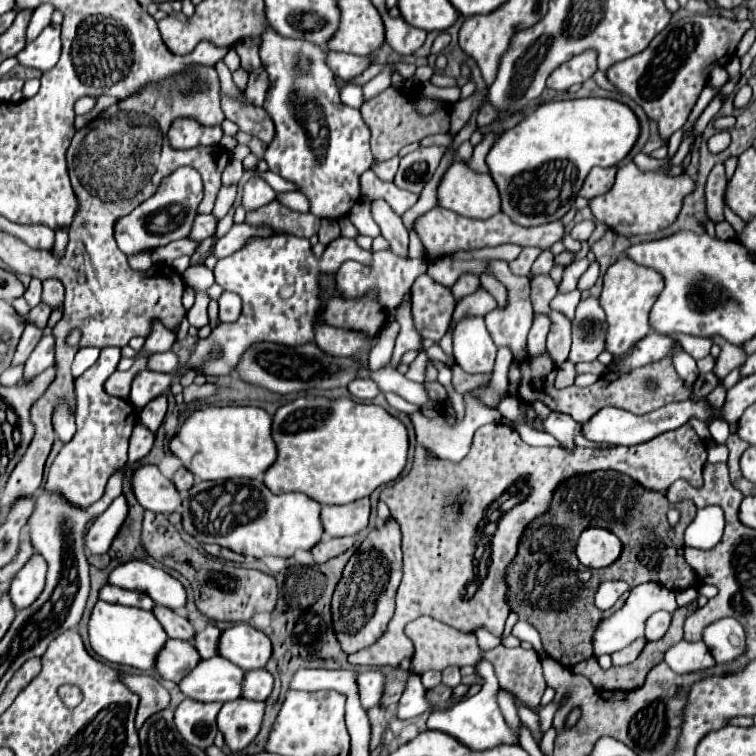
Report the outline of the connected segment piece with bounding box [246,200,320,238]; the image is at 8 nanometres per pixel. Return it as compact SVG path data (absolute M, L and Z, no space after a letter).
M272 200L266 206L250 210L246 214L246 222L248 224L270 224L270 228L274 228L276 232L294 234L302 238L314 236L320 226L320 220L316 216L302 216L300 212L294 212L290 208L286 210L286 206L282 206L282 202L278 200Z

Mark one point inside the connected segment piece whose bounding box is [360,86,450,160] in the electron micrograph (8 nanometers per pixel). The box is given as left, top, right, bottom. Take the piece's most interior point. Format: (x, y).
(392, 117)

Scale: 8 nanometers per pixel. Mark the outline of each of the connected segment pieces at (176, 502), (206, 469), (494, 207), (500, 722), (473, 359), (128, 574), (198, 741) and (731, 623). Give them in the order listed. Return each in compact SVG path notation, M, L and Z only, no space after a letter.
M144 464L136 468L130 484L136 500L146 510L172 514L176 508L180 508L182 500L178 490L166 476L162 476L158 466L154 464Z
M206 406L192 412L170 440L170 452L182 460L196 480L262 478L276 460L276 444L270 436L272 418L256 406Z
M454 160L446 170L446 174L442 176L436 188L436 200L438 200L438 206L448 208L466 218L490 218L496 212L500 212L498 190L494 188L494 180L490 180L490 174L478 174L470 170L468 164L462 160Z
M488 696L488 700L458 702L454 708L446 712L432 712L428 718L428 730L450 734L456 740L460 740L464 746L474 748L474 750L486 750L486 748L494 748L500 744L518 744L518 734L506 724L498 706L494 712L492 696Z
M464 318L454 330L454 358L468 374L490 374L494 370L496 346L482 318Z
M130 560L126 564L116 566L110 572L108 582L124 590L142 592L150 596L156 604L172 610L186 606L184 586L164 570L154 568L144 560Z
M184 698L174 712L174 724L182 738L200 750L206 750L214 744L216 714L222 708L220 702L196 702L192 698Z
M730 616L708 624L702 632L702 640L716 662L730 662L744 650L744 630L738 620Z

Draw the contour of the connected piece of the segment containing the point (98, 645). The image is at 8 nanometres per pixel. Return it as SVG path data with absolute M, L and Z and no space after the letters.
M98 600L96 606L92 608L92 614L88 620L88 640L90 640L92 650L100 658L104 658L112 664L148 670L148 668L154 668L154 656L158 656L162 642L166 642L168 636L152 612Z

